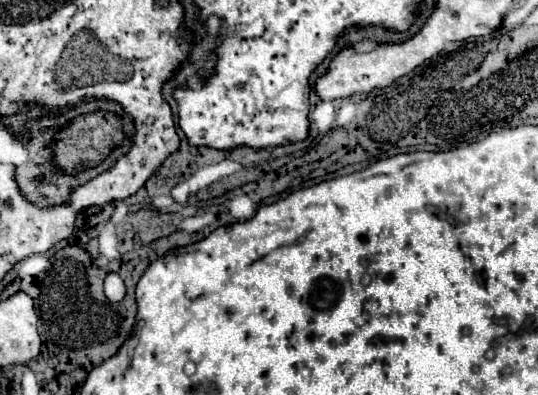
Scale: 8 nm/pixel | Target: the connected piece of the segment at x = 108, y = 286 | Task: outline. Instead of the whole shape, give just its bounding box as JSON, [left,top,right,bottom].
[105,274,125,302]

